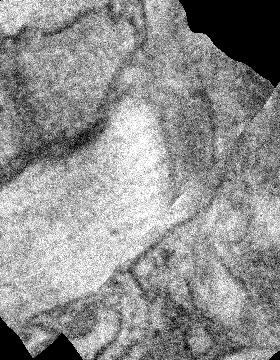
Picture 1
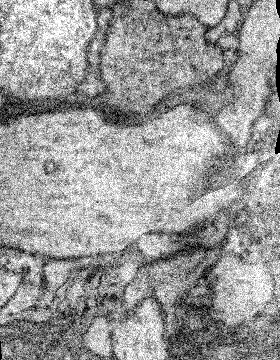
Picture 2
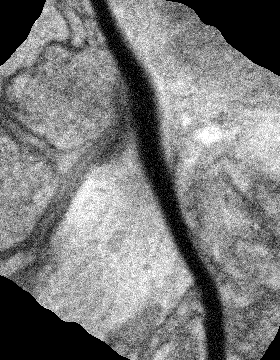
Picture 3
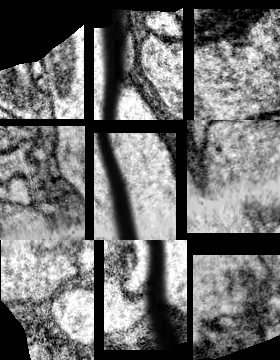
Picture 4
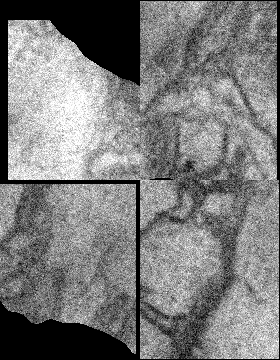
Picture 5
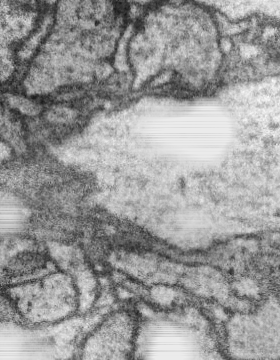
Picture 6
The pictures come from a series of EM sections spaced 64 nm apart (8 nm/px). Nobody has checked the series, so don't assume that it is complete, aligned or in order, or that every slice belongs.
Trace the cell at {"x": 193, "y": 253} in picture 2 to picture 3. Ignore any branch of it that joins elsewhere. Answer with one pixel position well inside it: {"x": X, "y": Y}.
{"x": 227, "y": 217}

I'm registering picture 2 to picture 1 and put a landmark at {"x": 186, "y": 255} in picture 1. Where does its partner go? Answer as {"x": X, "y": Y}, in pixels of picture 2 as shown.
{"x": 134, "y": 261}

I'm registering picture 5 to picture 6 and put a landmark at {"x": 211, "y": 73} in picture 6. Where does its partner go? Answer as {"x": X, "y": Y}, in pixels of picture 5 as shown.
{"x": 216, "y": 247}

